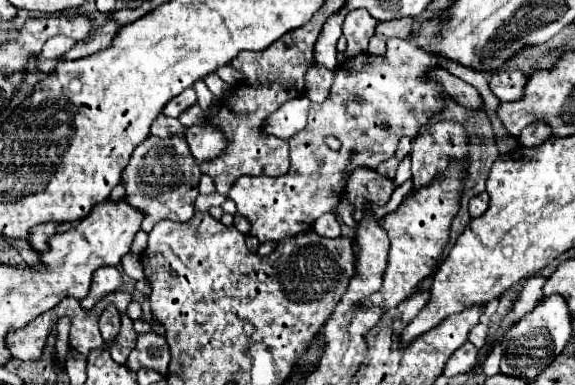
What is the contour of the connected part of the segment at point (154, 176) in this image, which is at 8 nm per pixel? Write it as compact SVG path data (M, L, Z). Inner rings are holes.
M149 136L145 142L141 142L135 148L123 172L123 182L127 186L125 200L145 214L145 222L141 224L141 230L149 232L161 220L189 222L189 218L193 218L195 214L195 198L199 196L197 190L199 178L201 178L199 164L189 152L185 138L173 136L161 140Z

